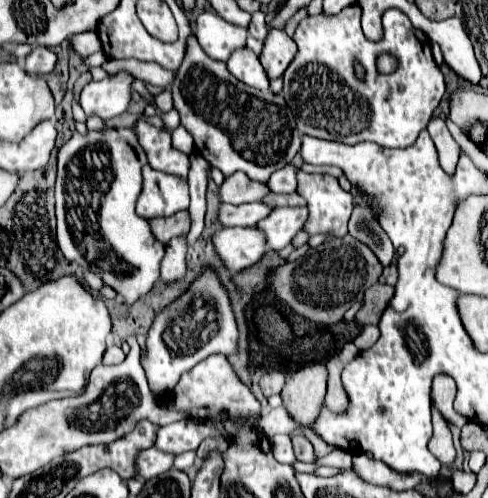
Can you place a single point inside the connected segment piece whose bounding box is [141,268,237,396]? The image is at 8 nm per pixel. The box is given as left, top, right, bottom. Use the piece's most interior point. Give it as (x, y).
(200, 323)

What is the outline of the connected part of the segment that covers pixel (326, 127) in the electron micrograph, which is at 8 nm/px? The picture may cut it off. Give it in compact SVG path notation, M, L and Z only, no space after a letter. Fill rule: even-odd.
M355 4L337 16L317 14L299 22L293 36L297 54L283 74L283 98L301 134L343 144L369 140L387 148L405 148L415 142L439 106L445 94L443 74L433 60L429 38L413 28L399 8L389 8L383 14L383 38L379 42L363 36L359 20L359 6ZM379 52L397 56L399 68L391 74L379 74L375 68ZM353 60L359 60L367 70L363 82L353 72Z

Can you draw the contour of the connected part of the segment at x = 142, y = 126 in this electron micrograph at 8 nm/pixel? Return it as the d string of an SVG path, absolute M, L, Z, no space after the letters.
M139 118L135 124L135 134L141 148L147 152L149 164L167 174L177 174L187 178L189 172L189 156L177 152L172 146L171 134L155 128L145 118Z

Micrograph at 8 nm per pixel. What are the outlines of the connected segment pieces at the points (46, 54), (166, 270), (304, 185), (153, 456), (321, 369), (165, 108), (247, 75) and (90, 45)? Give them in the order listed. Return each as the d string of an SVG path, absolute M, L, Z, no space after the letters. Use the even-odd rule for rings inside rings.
M35 46L25 60L25 70L29 74L49 74L57 64L57 54L45 46Z
M187 234L171 238L165 246L165 258L161 262L161 282L173 284L185 278L185 254L187 254Z
M297 170L297 194L307 200L309 218L303 230L309 236L323 234L323 236L333 236L333 238L343 238L347 234L347 222L353 210L353 196L351 192L345 192L339 186L337 178L327 176L327 174L307 174L303 170Z
M141 450L135 458L135 466L137 466L137 474L139 478L143 480L149 480L149 478L155 478L163 472L167 472L171 466L173 466L173 458L171 454L163 454L161 450Z
M319 362L291 374L281 390L283 406L301 426L311 426L319 416L327 390L327 368Z
M165 90L155 96L156 107L166 113L173 108L173 100L170 90Z
M245 46L233 50L231 58L227 60L227 68L243 84L257 90L269 90L269 76L263 70L259 58L253 54L253 50Z
M81 32L81 34L75 34L75 36L71 36L69 44L71 44L71 50L75 54L79 54L81 58L87 58L89 54L95 54L95 52L101 50L101 40L99 40L97 32Z

